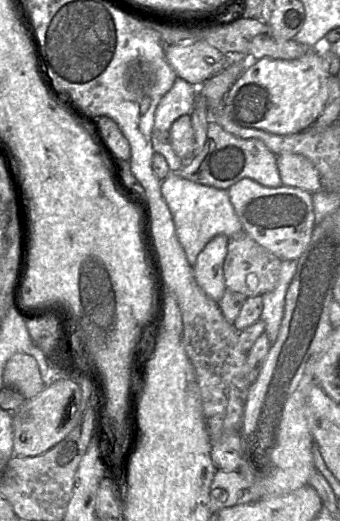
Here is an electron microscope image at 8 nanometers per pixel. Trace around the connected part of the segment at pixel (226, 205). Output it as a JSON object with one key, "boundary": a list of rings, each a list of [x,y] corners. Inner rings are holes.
{"boundary":[[[170,171],[162,180],[161,192],[171,212],[178,240],[191,266],[195,265],[199,253],[213,237],[225,235],[231,238],[243,231],[228,191],[224,189],[198,184]]]}

